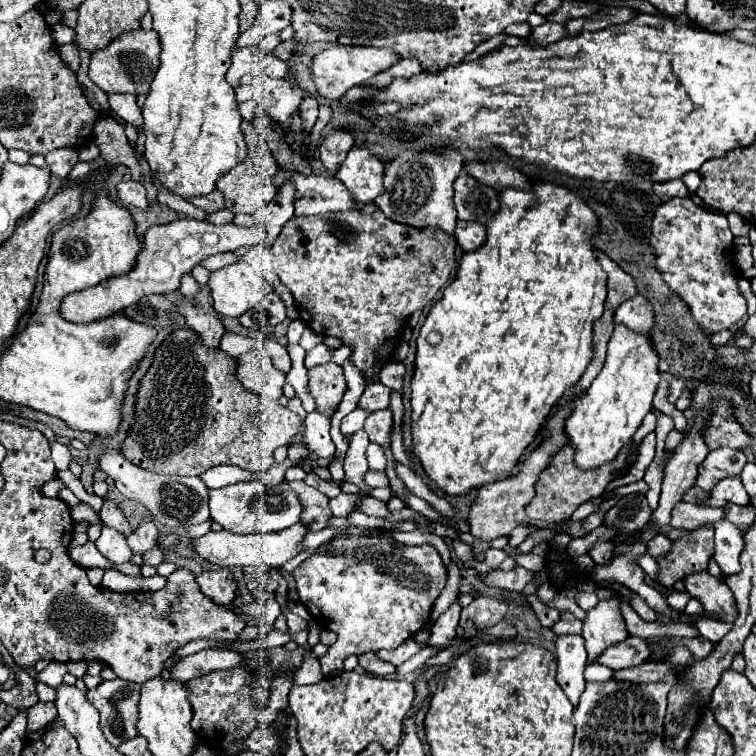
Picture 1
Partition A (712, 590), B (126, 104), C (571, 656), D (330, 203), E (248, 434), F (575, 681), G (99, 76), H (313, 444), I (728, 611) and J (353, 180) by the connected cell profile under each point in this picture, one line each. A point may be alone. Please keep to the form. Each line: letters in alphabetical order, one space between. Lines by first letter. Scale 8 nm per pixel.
A I
B
C F
D
E
G
H
J

